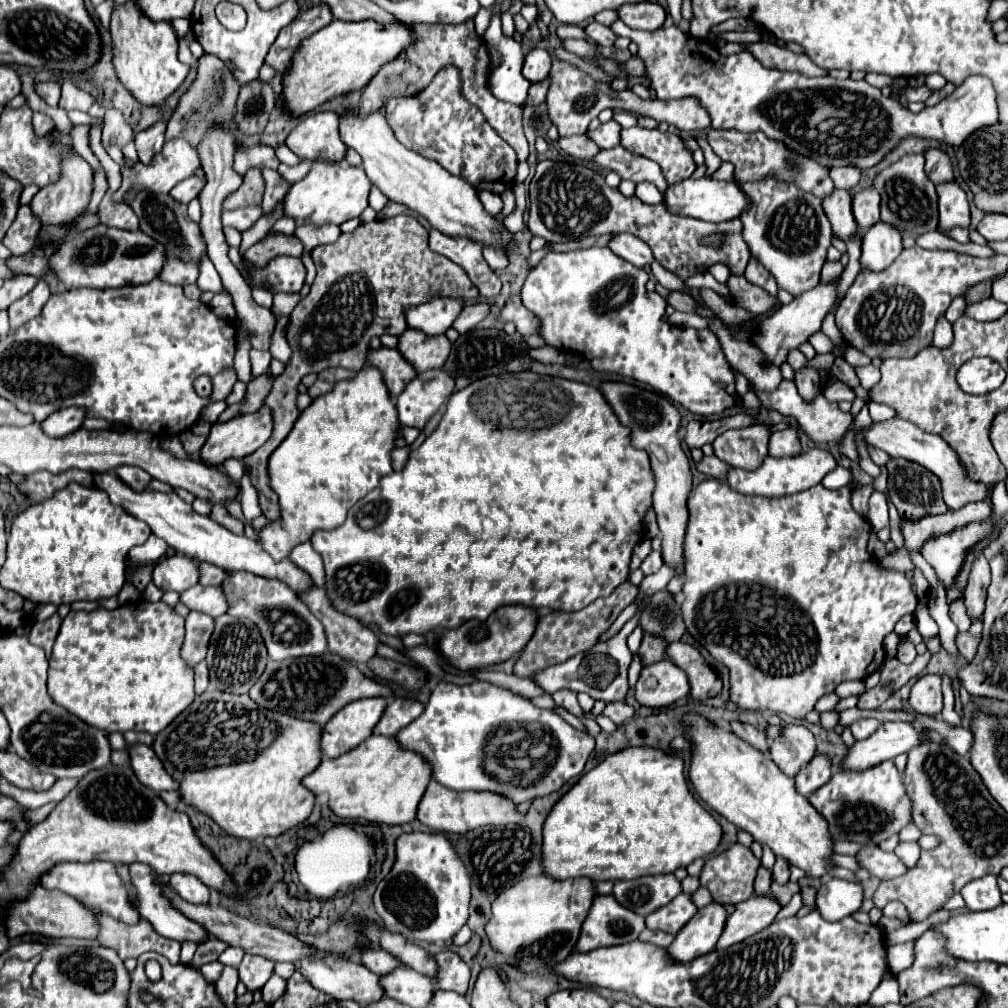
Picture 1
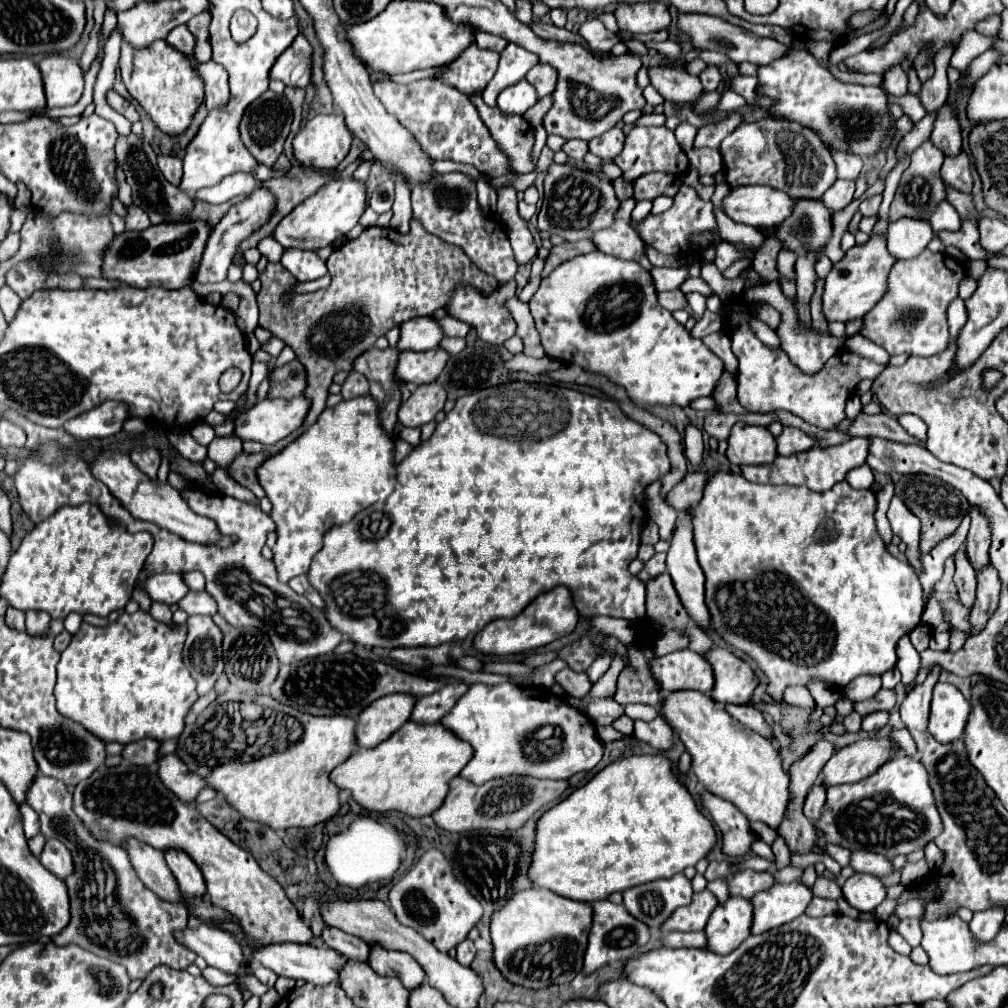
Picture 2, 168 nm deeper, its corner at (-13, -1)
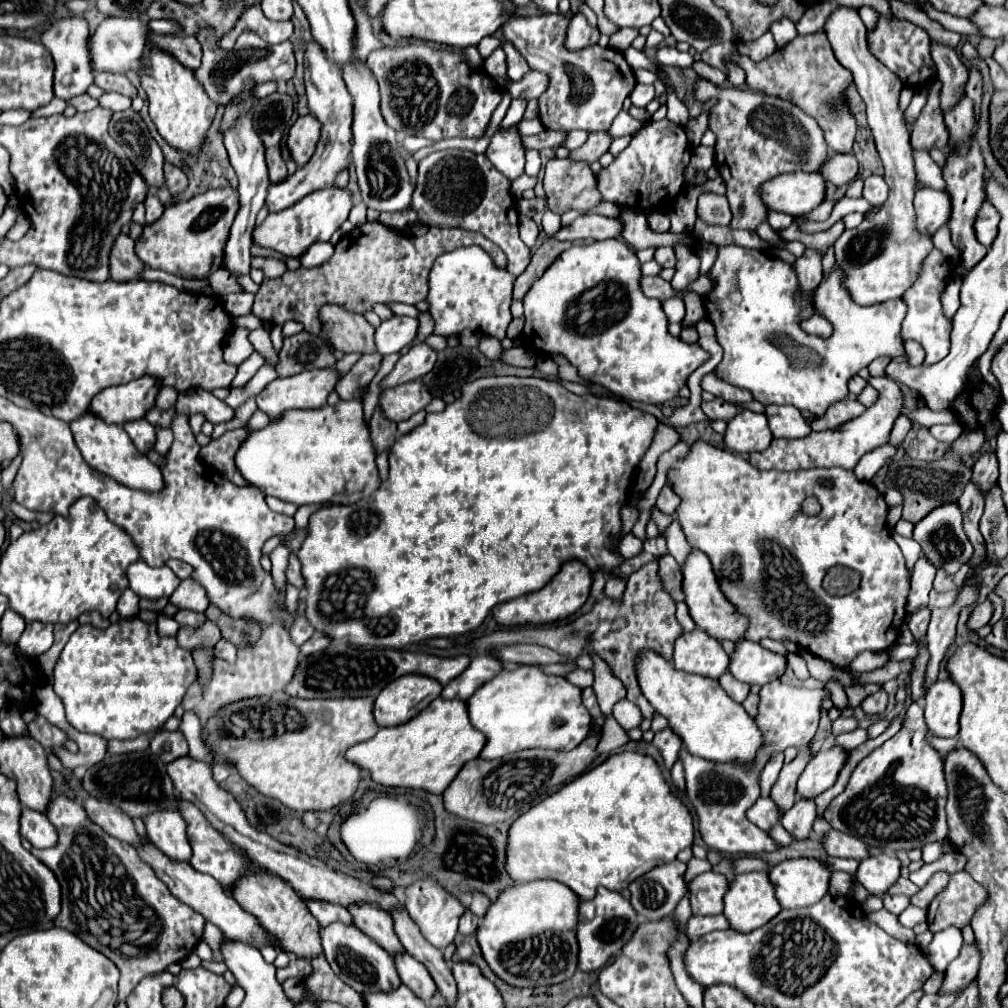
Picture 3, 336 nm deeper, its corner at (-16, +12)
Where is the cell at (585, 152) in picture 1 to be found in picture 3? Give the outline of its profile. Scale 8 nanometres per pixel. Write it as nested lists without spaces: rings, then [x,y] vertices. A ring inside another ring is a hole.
[[[544,129],[544,131],[538,133],[538,135],[524,137],[524,139],[522,139],[522,145],[524,145],[524,149],[542,151],[542,149],[546,149],[546,147],[556,147],[556,145],[560,145],[560,143],[564,141],[564,137],[566,137],[564,131],[548,131],[548,129]]]

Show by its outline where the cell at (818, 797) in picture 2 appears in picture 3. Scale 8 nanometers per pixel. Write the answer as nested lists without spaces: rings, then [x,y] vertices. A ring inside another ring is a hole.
[[[796,799],[792,809],[788,809],[782,815],[780,823],[796,841],[802,841],[802,839],[810,839],[812,837],[814,817],[816,817],[816,803],[814,801]]]

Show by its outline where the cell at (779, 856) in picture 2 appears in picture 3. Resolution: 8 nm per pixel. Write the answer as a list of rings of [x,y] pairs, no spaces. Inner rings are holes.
[[[806,745],[798,751],[798,755],[792,763],[782,767],[780,777],[778,777],[776,785],[772,787],[772,795],[770,795],[782,811],[786,811],[794,805],[794,801],[796,801],[796,779],[802,775],[802,771],[810,759],[812,759],[812,751],[810,751],[810,745]]]

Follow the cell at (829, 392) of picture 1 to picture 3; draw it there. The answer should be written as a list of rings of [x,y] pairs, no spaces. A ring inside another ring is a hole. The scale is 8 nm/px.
[[[872,377],[867,382],[878,391],[878,399],[862,415],[842,423],[840,427],[832,431],[820,431],[820,433],[812,431],[810,435],[800,437],[800,439],[774,439],[768,449],[760,453],[750,453],[750,463],[758,469],[776,469],[776,471],[786,472],[810,469],[810,467],[854,469],[864,453],[870,453],[876,447],[882,447],[888,443],[890,431],[894,427],[894,421],[900,417],[902,403],[904,403],[904,393],[894,379]]]

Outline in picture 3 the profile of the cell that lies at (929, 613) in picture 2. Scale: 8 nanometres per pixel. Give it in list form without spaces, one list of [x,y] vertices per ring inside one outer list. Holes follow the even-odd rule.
[[[990,601],[978,603],[976,609],[974,609],[974,613],[972,613],[970,619],[968,619],[968,627],[970,627],[970,629],[980,629],[980,627],[984,627],[984,625],[990,621],[992,613],[994,613],[994,607],[992,607]]]

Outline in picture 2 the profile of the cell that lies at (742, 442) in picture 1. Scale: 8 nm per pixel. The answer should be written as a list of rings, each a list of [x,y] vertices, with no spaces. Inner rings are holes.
[[[749,424],[733,426],[727,448],[727,458],[731,464],[771,464],[775,456],[775,438],[767,428]]]

